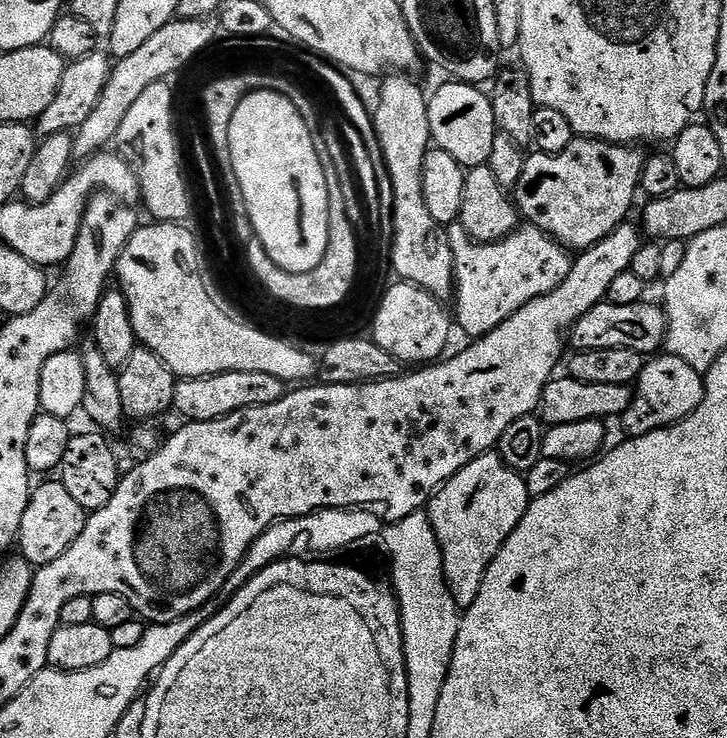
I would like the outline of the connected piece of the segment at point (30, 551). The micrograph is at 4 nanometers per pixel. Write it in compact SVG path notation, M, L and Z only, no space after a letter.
M52 478L49 484L37 483L33 487L26 506L26 514L22 514L22 526L18 537L19 555L33 566L49 564L54 558L62 558L74 542L82 534L89 513L85 512L78 501L68 493L66 486L59 479Z

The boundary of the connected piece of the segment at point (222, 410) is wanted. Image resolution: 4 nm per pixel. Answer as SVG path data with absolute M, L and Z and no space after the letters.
M238 370L223 372L217 376L202 378L180 378L176 381L172 408L185 421L210 422L221 420L223 416L234 414L238 410L246 410L254 406L270 406L284 397L286 382L282 378L274 378L274 374L262 374L259 370Z

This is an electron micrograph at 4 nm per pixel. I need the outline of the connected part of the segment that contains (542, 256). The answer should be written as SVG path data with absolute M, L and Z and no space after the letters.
M459 222L447 225L446 231L454 254L454 320L468 338L493 332L503 320L522 310L522 306L562 286L572 269L573 253L527 222L504 239L491 240L488 244L471 239Z

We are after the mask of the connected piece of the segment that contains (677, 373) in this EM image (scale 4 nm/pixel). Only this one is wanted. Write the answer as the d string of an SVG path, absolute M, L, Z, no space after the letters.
M656 354L645 363L637 378L632 401L622 417L629 437L645 436L669 424L677 424L692 413L704 397L704 376L682 358L667 354Z

